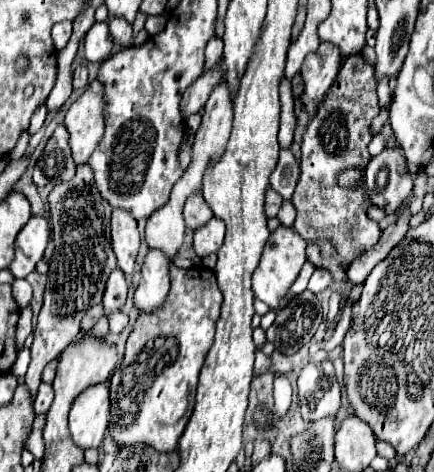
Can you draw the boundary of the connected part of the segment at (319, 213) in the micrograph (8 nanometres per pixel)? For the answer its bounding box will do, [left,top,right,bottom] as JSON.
[291,55,381,267]

